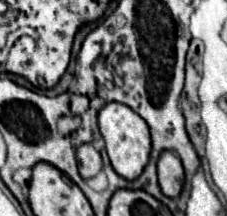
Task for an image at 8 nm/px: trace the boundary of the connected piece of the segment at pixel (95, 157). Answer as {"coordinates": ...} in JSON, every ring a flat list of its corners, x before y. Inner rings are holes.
{"coordinates":[[90,143,80,145,76,151,76,157,78,157,78,169,80,169,82,179,90,179,100,173,102,159,100,159,100,153]]}

